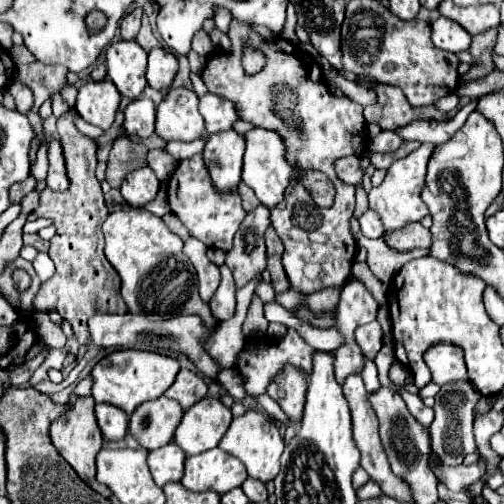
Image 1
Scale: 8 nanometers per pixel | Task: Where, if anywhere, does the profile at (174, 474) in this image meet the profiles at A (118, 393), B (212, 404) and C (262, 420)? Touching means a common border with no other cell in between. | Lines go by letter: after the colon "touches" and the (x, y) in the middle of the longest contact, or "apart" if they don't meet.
A: apart
B: touches (181, 448)
C: apart

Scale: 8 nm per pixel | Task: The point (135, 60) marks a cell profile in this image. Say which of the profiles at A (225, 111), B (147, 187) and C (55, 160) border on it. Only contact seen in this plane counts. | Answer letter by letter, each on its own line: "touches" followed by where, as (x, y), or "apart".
A: apart
B: apart
C: apart

